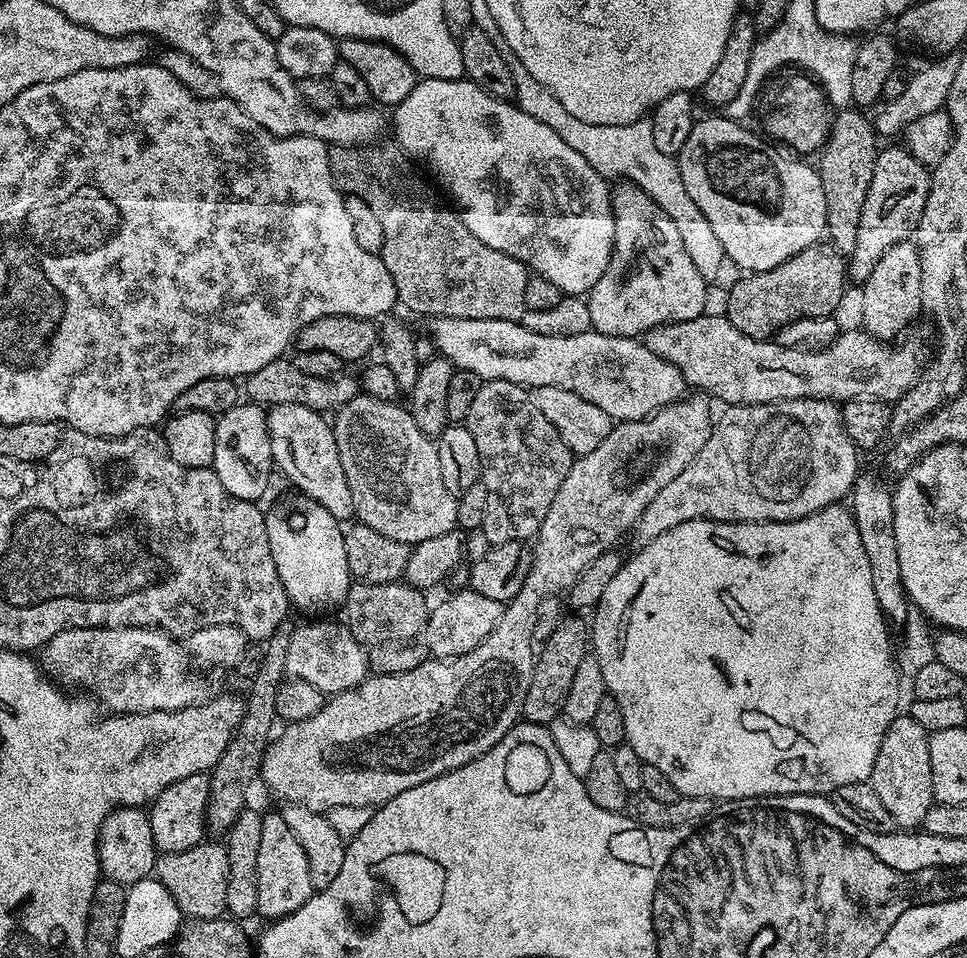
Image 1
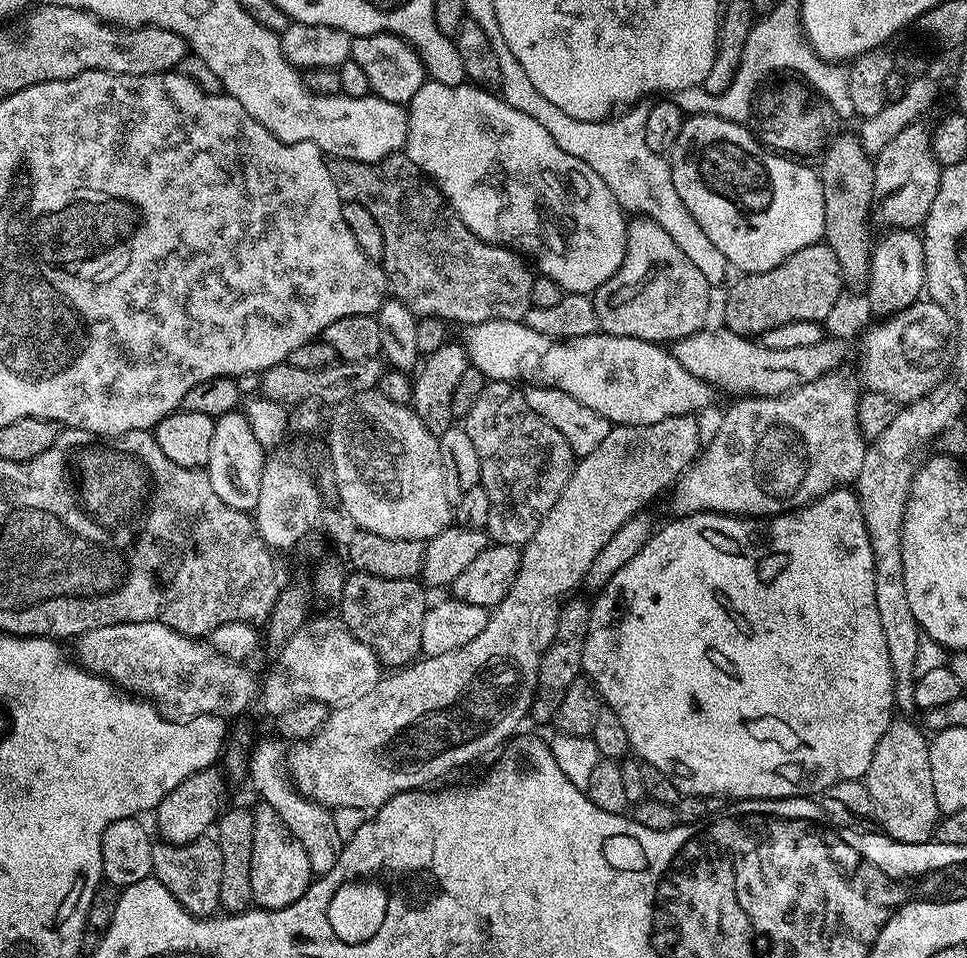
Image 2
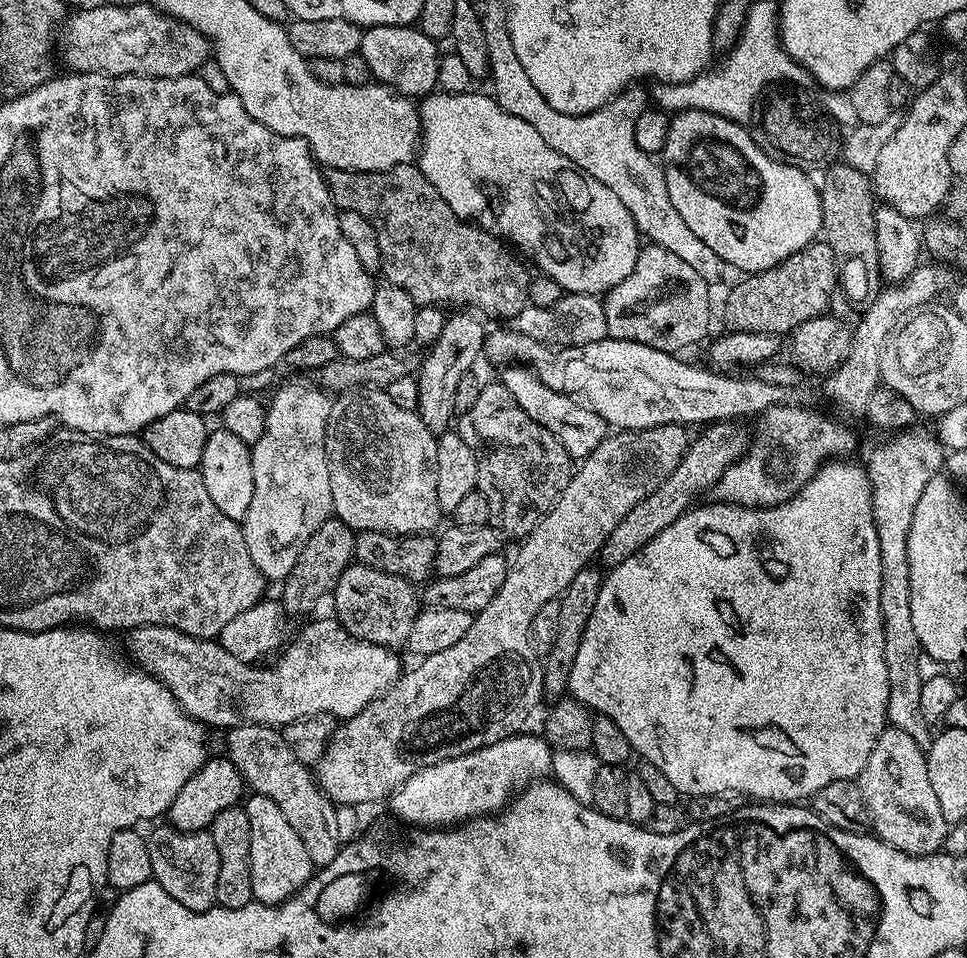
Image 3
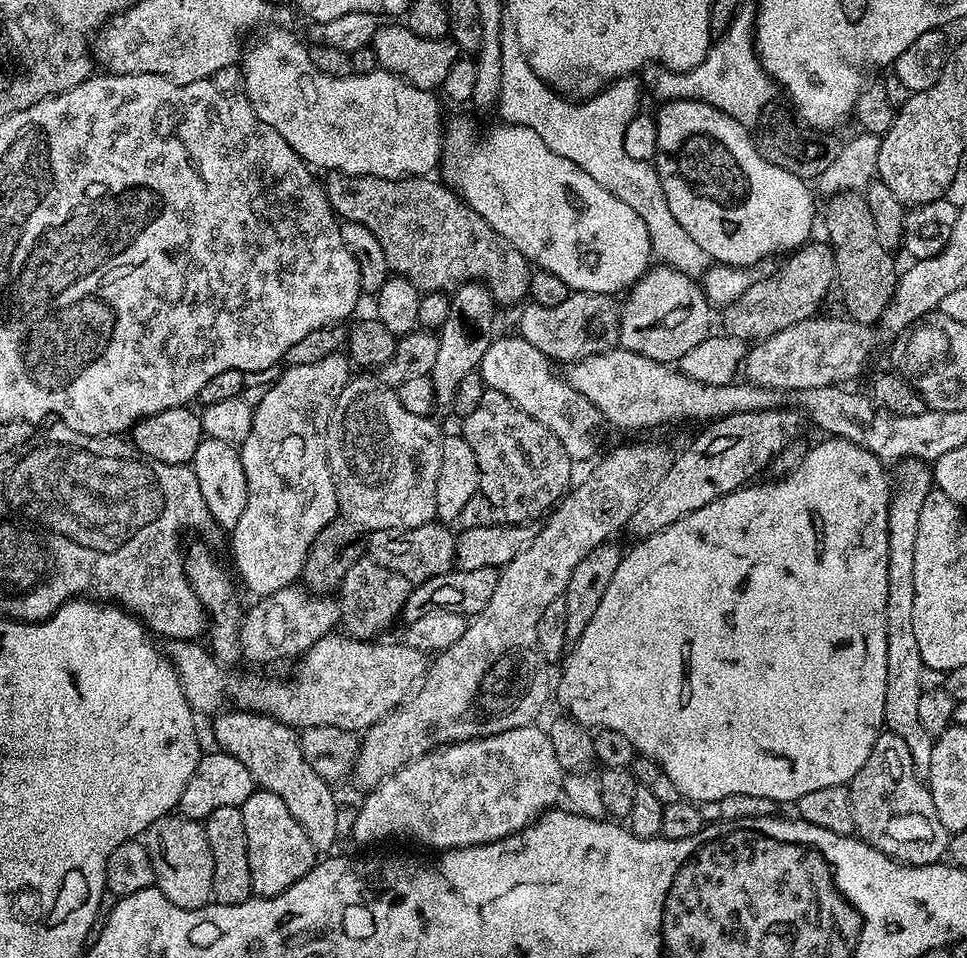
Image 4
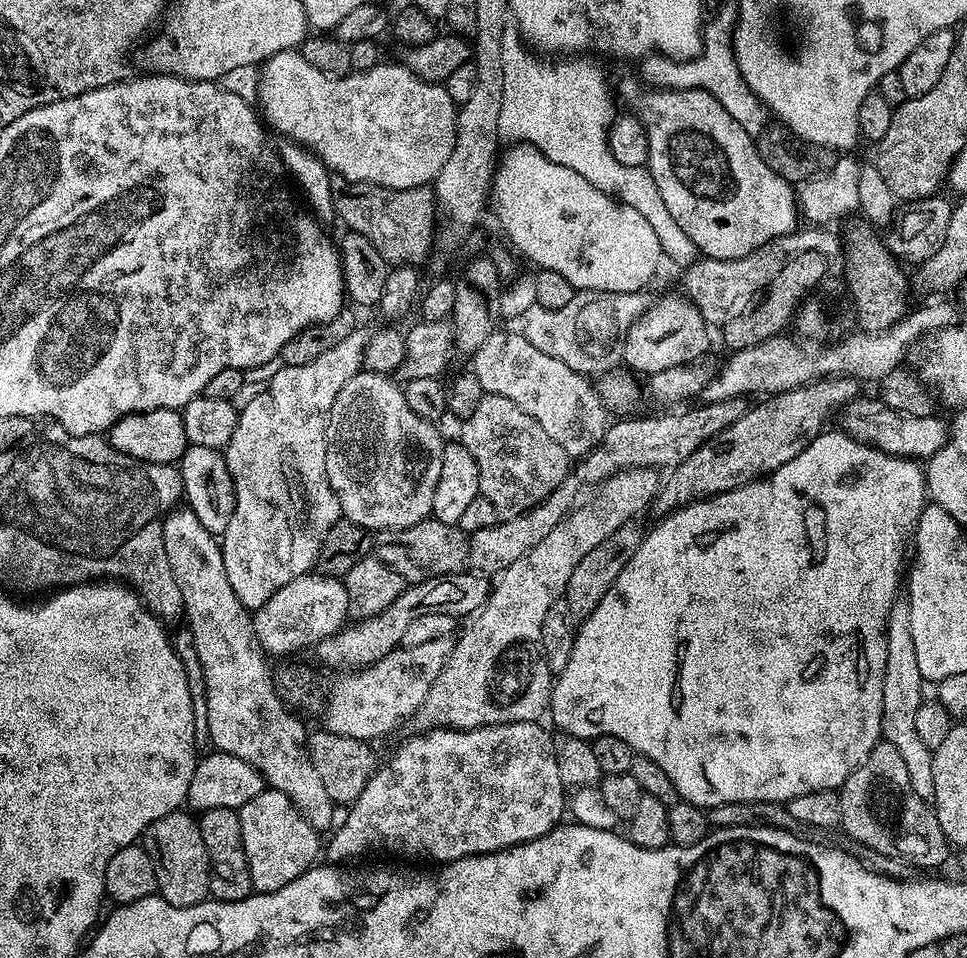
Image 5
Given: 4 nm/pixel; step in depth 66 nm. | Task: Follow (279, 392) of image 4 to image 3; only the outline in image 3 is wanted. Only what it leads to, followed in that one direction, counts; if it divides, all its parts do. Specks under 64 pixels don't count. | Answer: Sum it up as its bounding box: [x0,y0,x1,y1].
[242,380,333,582]

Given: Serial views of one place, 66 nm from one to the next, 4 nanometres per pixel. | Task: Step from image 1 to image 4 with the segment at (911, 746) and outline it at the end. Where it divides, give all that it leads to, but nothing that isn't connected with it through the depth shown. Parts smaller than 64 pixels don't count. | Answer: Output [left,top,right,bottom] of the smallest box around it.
[848,733,950,864]

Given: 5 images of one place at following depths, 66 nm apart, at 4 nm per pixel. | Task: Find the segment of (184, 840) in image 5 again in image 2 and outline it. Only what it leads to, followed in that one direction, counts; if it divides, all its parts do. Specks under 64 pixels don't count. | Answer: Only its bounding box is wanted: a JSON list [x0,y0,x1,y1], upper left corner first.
[152,838,222,918]

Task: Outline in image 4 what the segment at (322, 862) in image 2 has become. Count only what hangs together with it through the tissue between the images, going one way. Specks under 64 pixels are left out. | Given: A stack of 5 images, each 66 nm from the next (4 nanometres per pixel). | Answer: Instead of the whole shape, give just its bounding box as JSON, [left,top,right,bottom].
[212,710,338,854]

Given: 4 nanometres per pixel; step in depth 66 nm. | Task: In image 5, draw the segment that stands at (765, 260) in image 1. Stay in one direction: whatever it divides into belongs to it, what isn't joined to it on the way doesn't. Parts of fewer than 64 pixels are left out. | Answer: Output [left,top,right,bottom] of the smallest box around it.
[634,90,798,260]

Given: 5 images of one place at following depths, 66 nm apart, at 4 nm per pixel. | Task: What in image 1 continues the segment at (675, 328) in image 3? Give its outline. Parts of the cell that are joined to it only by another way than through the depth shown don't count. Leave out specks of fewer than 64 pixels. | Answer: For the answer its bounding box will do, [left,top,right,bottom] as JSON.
[586,184,710,338]

